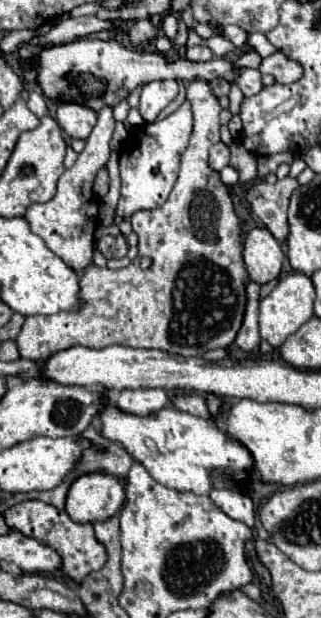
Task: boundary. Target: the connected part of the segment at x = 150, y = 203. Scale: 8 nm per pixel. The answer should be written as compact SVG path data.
M188 99L162 121L146 123L142 127L142 131L136 135L136 151L126 149L128 155L119 158L122 186L118 209L116 209L118 217L128 219L132 217L132 213L140 209L156 209L166 203L172 187L176 185L180 155L188 145L190 133L192 133L192 109Z

